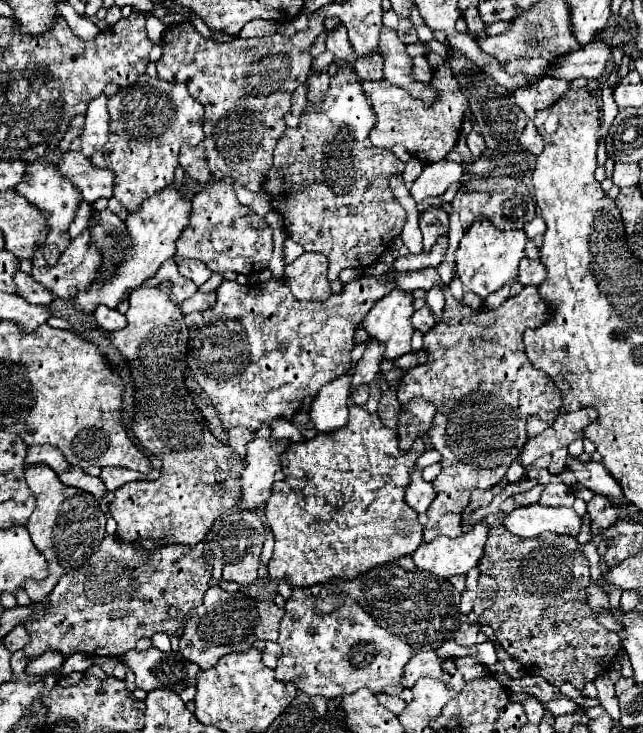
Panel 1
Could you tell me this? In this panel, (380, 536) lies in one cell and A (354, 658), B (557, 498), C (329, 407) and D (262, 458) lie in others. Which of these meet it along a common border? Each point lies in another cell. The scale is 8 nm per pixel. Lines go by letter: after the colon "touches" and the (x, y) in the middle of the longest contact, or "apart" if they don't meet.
A: touches (313, 584)
B: apart
C: touches (340, 426)
D: touches (282, 471)

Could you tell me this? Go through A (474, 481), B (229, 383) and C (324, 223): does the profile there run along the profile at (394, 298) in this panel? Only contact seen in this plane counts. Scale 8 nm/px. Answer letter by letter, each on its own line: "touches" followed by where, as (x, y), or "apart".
A: touches (404, 290)
B: touches (375, 303)
C: apart

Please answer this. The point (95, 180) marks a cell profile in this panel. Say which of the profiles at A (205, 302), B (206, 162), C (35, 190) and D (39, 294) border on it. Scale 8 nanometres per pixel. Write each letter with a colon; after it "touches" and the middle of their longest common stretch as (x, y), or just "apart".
A: apart
B: apart
C: touches (69, 180)
D: apart

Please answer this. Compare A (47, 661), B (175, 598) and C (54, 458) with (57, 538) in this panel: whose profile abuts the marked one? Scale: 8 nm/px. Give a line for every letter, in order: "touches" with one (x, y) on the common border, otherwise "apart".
A: apart
B: touches (76, 568)
C: touches (46, 465)

